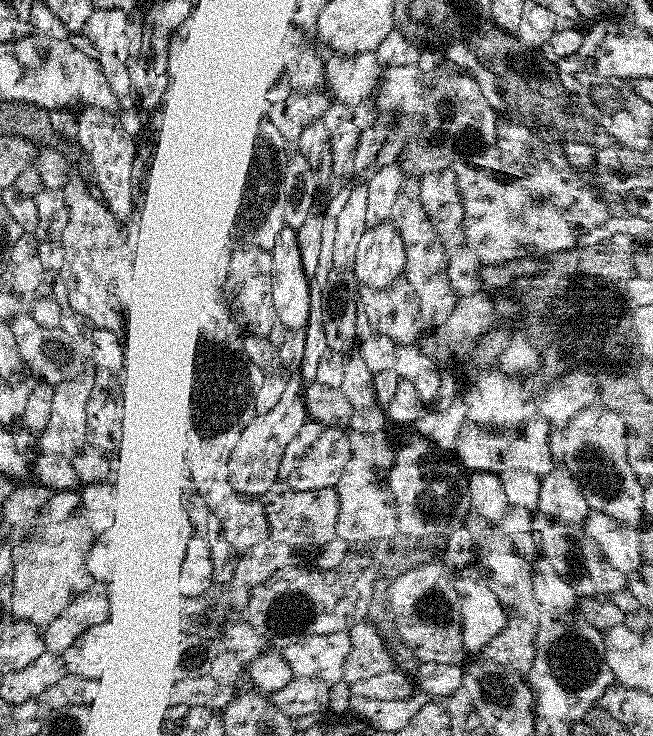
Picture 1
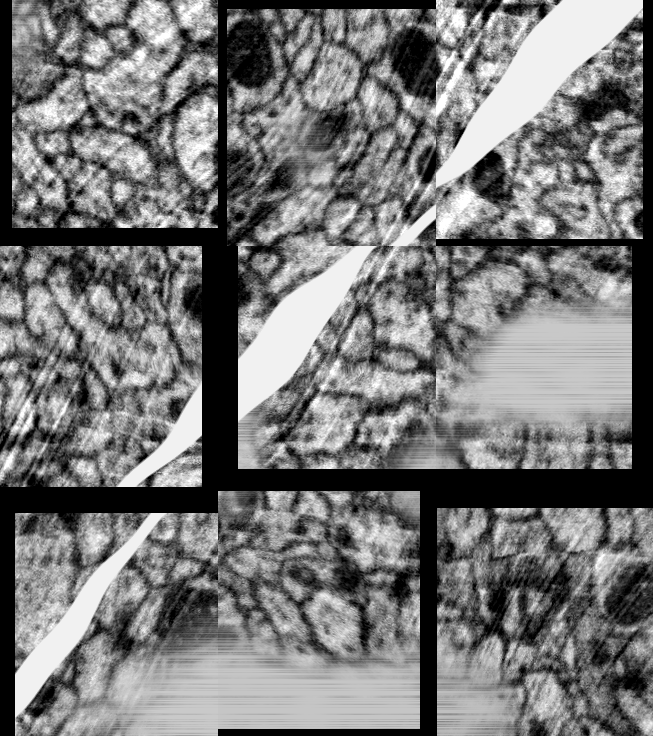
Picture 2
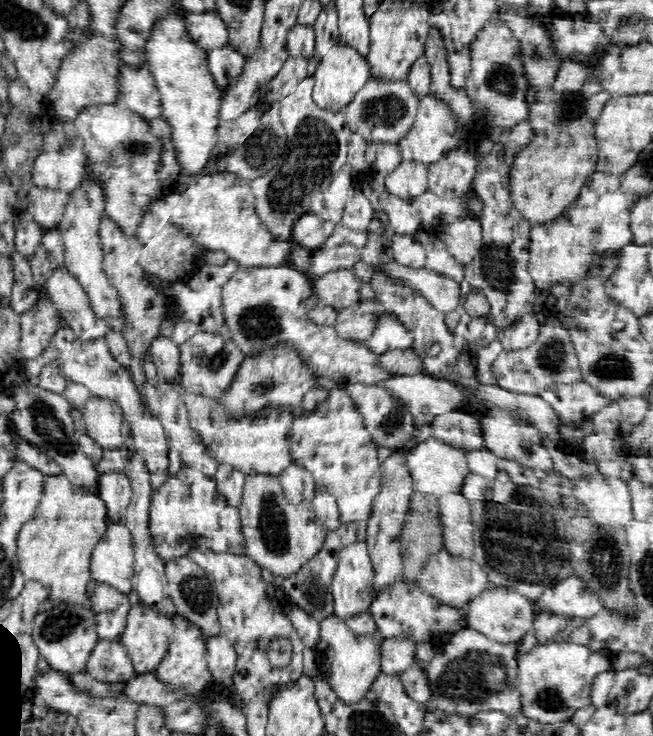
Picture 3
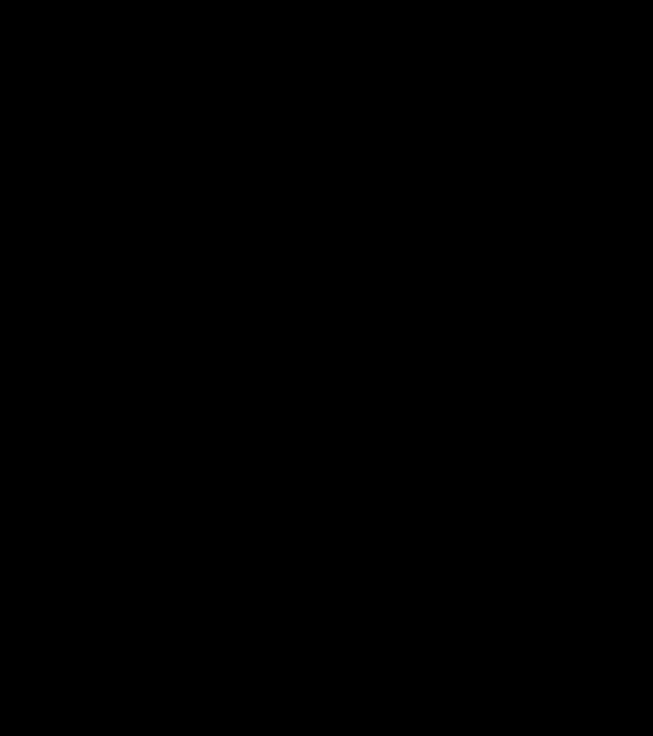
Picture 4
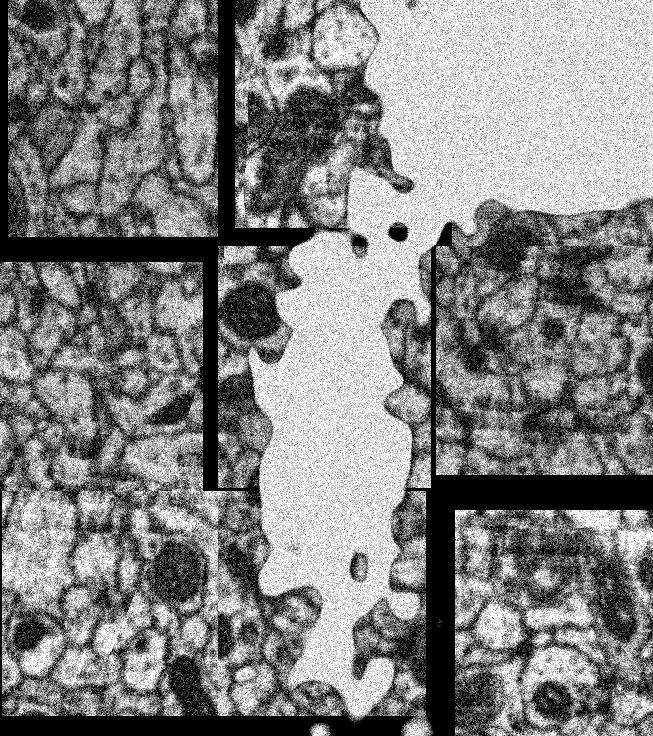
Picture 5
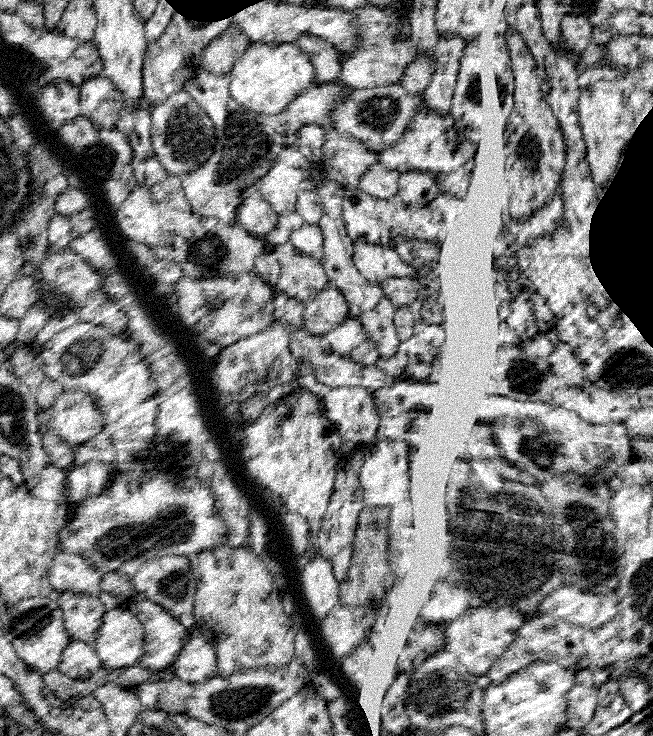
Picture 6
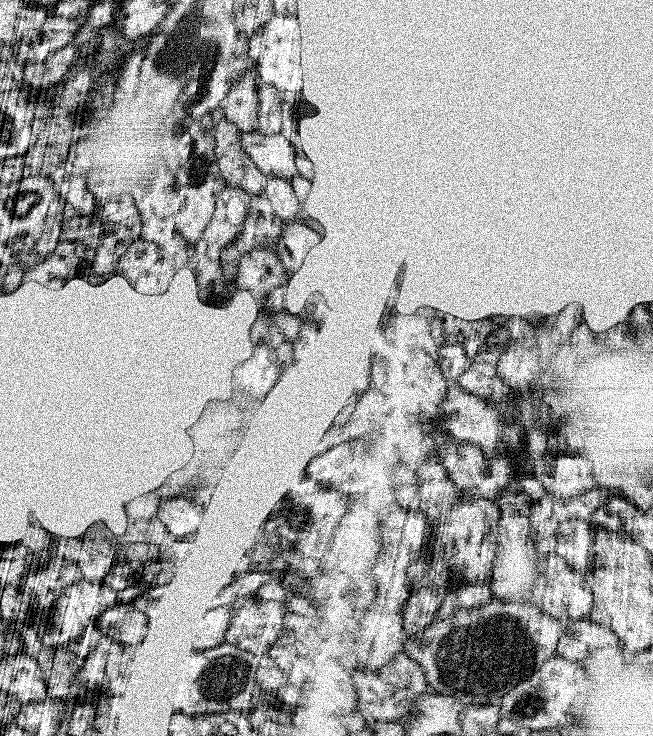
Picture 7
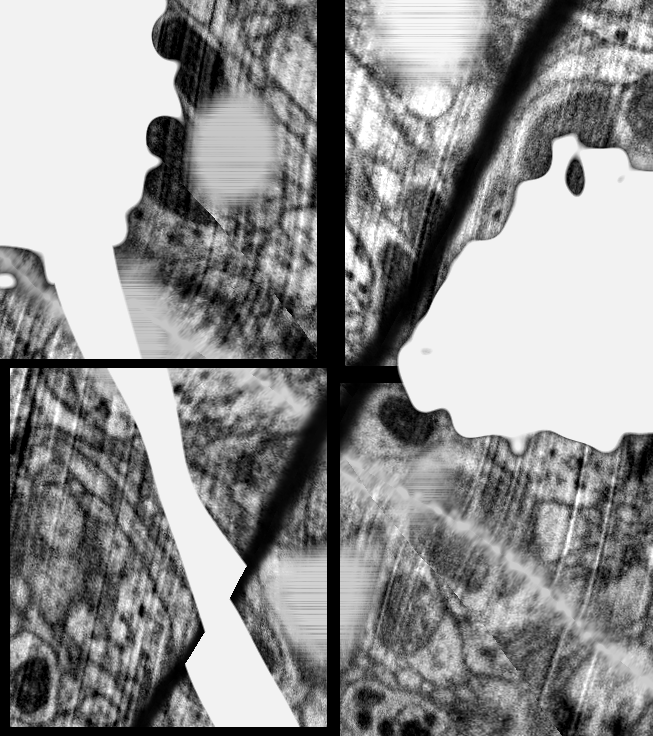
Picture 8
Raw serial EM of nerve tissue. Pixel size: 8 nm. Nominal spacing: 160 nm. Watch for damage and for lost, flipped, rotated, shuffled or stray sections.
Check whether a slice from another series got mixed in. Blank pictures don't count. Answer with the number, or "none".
8

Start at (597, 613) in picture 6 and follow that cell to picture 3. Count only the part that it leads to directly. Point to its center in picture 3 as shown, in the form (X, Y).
(573, 598)

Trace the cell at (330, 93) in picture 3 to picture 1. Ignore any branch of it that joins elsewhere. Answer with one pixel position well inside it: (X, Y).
(358, 19)

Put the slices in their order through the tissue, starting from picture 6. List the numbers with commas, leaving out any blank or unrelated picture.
6, 3, 5, 2, 7, 1

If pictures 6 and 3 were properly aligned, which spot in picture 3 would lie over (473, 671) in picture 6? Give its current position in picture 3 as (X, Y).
(503, 650)

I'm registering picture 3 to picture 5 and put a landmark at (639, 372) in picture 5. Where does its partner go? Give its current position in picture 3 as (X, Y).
(648, 400)

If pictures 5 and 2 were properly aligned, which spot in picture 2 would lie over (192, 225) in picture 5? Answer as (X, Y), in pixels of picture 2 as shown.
(174, 188)

